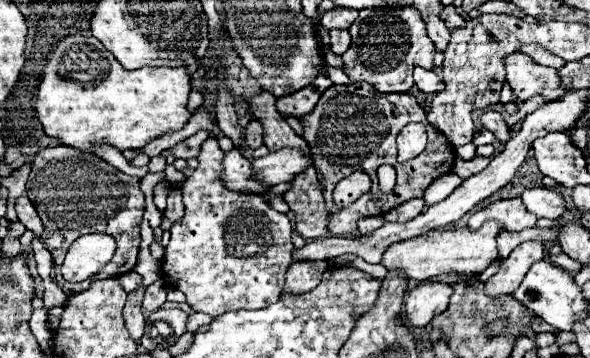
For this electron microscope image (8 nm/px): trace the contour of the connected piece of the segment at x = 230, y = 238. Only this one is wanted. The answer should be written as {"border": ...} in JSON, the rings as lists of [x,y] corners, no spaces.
{"border":[[[209,137],[203,143],[197,157],[199,167],[193,171],[191,177],[185,179],[181,187],[185,215],[171,227],[171,241],[167,245],[167,253],[161,265],[163,273],[171,279],[171,283],[187,295],[187,303],[195,311],[203,311],[211,317],[219,317],[225,311],[257,309],[277,301],[285,283],[285,271],[293,261],[293,227],[287,215],[275,211],[259,195],[225,189],[221,181],[217,181],[217,173],[221,173],[221,153],[223,151],[215,137]]]}

